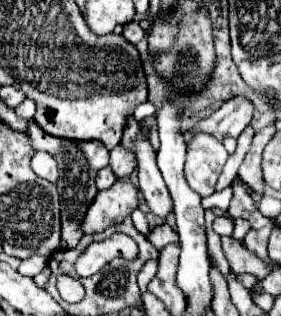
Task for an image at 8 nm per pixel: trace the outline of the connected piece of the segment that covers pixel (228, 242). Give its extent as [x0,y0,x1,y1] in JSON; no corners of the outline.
[222,236,256,274]

